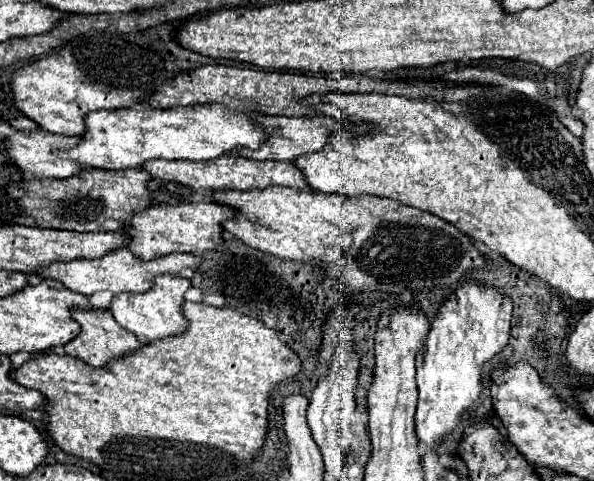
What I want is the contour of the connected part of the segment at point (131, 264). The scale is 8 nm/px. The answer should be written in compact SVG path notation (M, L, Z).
M122 247L122 249L114 249L112 253L100 257L100 259L78 259L78 261L60 261L58 265L48 265L46 269L42 269L42 273L38 273L40 279L54 279L60 281L62 285L66 285L70 291L78 291L82 295L92 295L98 291L110 291L110 293L144 293L152 287L152 279L162 275L162 273L172 273L178 275L184 267L196 269L196 265L202 259L190 253L182 253L182 255L166 255L166 257L158 257L152 261L140 261L136 259L130 249Z

